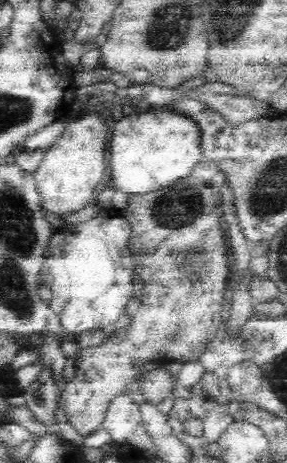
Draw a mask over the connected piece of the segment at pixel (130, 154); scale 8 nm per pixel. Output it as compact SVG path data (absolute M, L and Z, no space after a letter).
M149 110L141 114L130 113L117 121L111 134L111 181L107 185L115 192L125 192L129 195L147 194L162 188L170 187L175 182L187 178L193 167L202 159L200 134L196 124L182 114L172 110Z

